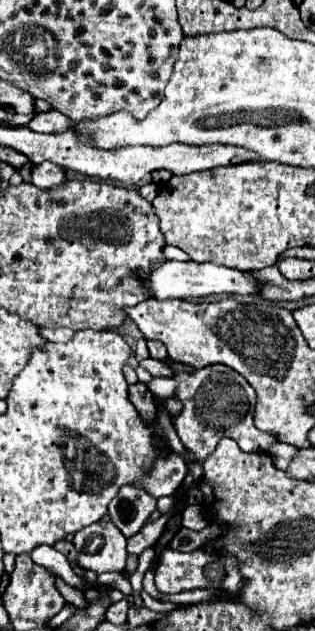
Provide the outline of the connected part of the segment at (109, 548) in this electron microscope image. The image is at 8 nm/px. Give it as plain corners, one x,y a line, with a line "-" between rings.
109,515
75,533
73,545
79,551
79,565
99,573
121,571
127,559
127,539
113,527

